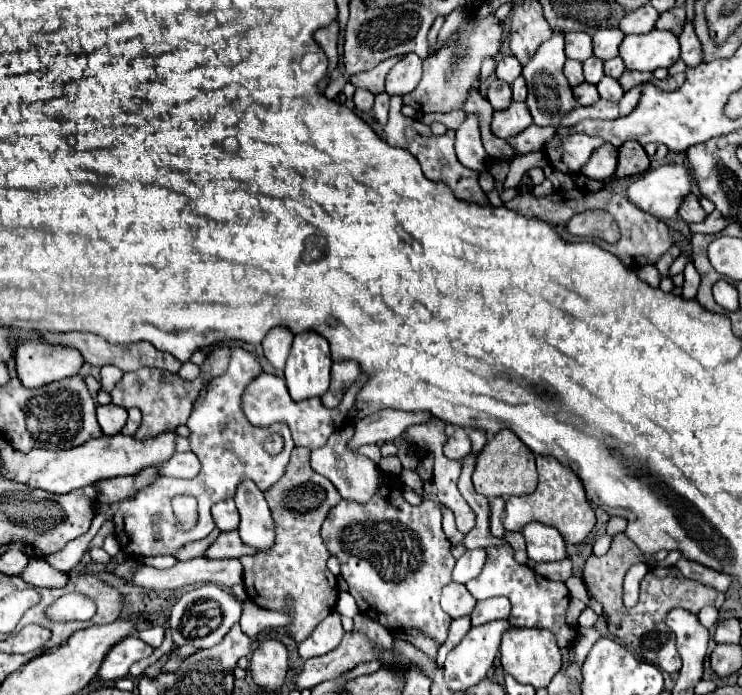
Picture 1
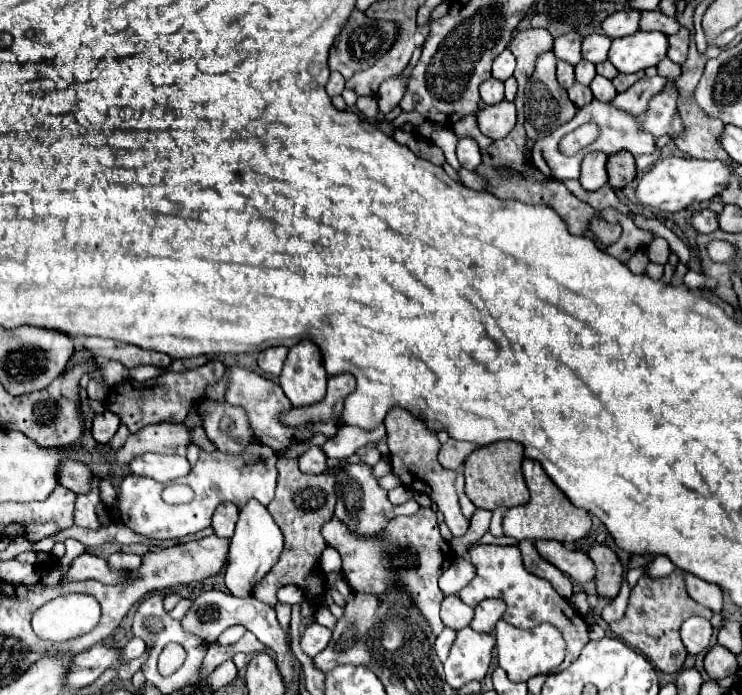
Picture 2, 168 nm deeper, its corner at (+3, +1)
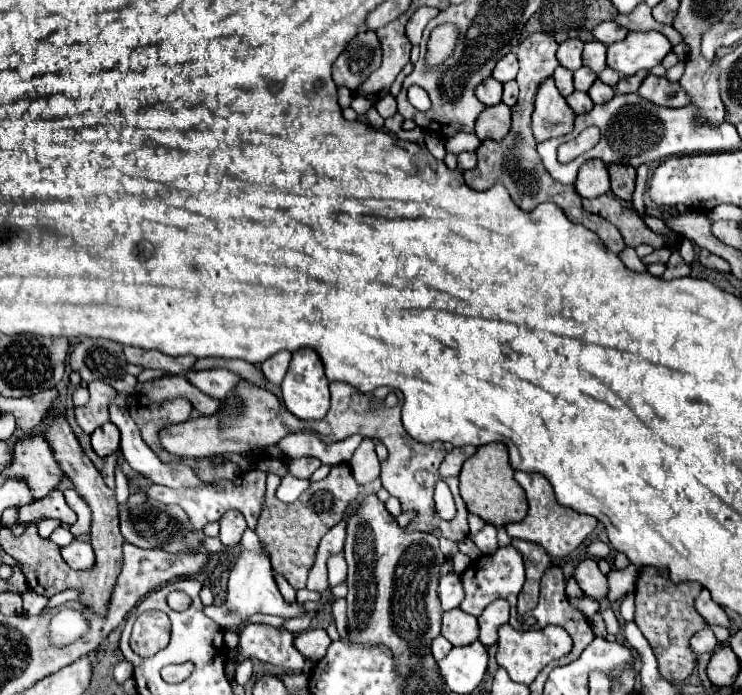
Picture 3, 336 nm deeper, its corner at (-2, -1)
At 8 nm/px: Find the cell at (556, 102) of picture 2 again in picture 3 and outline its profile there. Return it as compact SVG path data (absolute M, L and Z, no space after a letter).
M545 79L545 83L541 83L537 91L533 111L533 135L537 143L571 133L573 119L575 113L571 111L567 101L559 95L553 79Z

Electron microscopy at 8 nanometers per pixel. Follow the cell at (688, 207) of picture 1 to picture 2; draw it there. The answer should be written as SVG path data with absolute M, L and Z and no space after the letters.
M700 209L700 211L694 211L692 213L692 219L690 219L692 227L700 233L712 233L718 229L718 221L716 221L716 213L708 211L708 209Z

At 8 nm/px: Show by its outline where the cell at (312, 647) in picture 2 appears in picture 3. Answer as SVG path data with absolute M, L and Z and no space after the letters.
M309 629L309 631L299 633L299 635L293 639L295 649L297 649L301 655L305 655L305 659L311 659L313 663L325 657L325 651L327 651L329 643L331 643L331 639L329 639L329 635L325 633L325 629Z

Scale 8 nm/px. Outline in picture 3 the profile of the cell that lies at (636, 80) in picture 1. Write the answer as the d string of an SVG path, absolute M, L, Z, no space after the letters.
M639 71L639 73L631 75L631 77L621 77L621 81L615 87L615 93L635 93L639 89L641 81L645 79L645 75L647 75L645 71Z

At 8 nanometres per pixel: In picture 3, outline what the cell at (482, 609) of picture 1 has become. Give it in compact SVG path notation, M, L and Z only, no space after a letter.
M497 599L485 607L479 617L479 641L483 645L497 643L497 629L509 621L509 603L505 599Z

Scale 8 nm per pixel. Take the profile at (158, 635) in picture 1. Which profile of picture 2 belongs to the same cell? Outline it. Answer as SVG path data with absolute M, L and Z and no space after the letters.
M134 637L128 641L128 645L122 649L122 663L128 663L130 659L140 657L146 651L146 643L140 637Z

